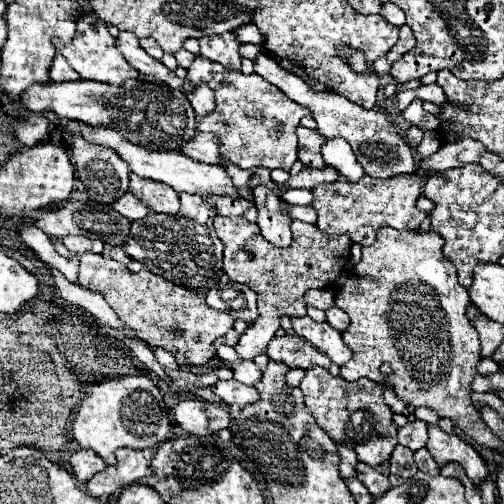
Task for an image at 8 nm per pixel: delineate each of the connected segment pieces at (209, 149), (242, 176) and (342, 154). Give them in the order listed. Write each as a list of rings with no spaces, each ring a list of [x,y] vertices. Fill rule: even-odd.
[[[197,132],[195,138],[187,144],[181,146],[183,154],[203,162],[203,164],[219,164],[221,156],[219,156],[219,136],[211,134],[211,132]]]
[[[227,164],[227,172],[233,176],[235,186],[239,188],[239,194],[241,194],[243,198],[247,198],[247,184],[245,184],[245,180],[247,180],[247,176],[249,176],[249,170],[237,170],[233,164]]]
[[[343,138],[325,140],[325,144],[323,144],[323,160],[329,166],[335,166],[351,182],[365,176],[361,164],[357,162],[355,154],[351,152],[351,146]]]

